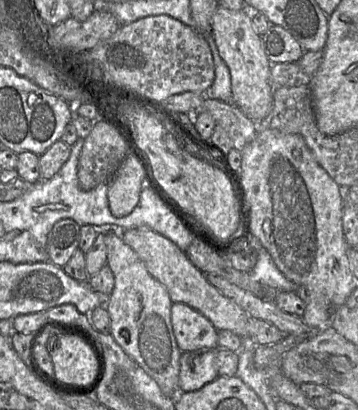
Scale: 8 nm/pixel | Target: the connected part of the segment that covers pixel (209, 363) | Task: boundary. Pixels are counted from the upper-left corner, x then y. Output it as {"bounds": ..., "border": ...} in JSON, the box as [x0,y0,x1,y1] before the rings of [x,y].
{"bounds":[179,349,218,393],"border":[[[216,349],[184,352],[179,359],[179,393],[200,390],[218,377]]]}

